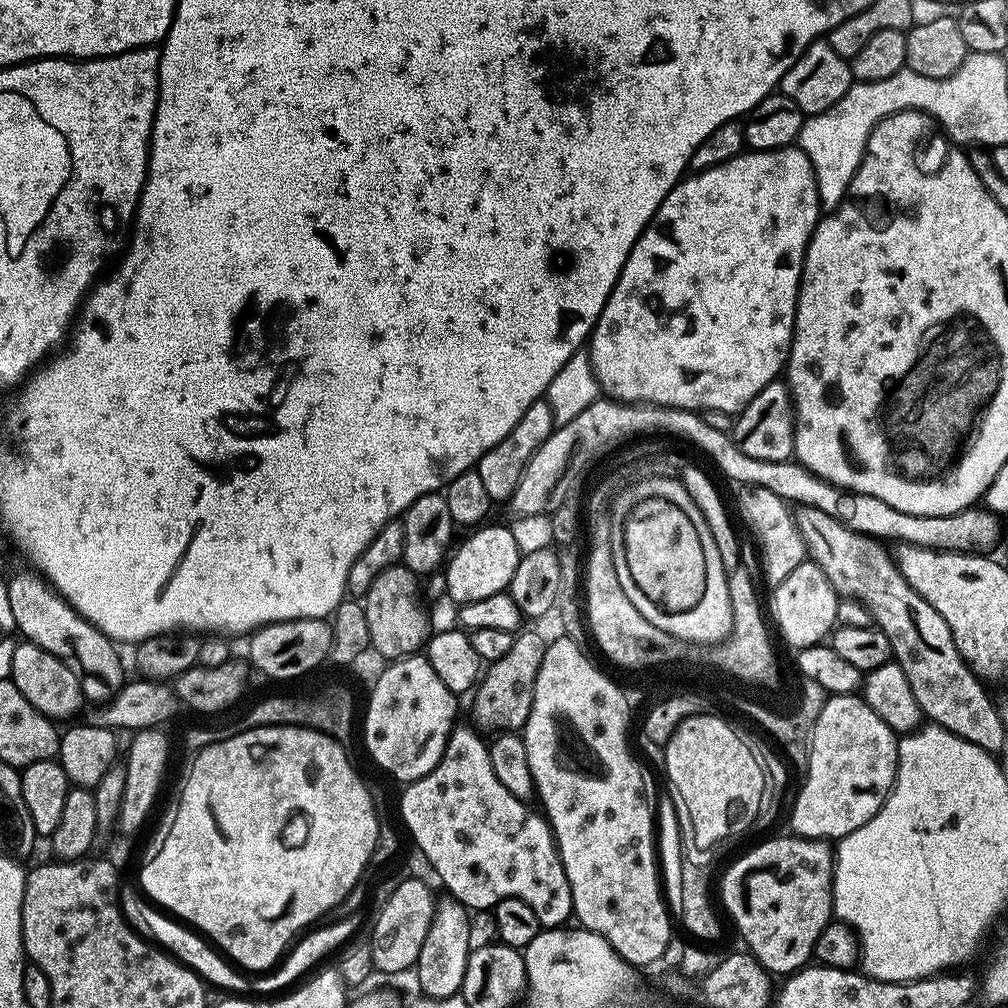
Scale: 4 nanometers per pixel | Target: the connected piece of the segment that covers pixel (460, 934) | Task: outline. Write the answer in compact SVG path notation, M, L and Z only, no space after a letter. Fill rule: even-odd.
M447 894L441 895L440 901L435 901L430 912L426 940L422 942L422 950L418 954L414 965L416 980L425 997L440 999L446 996L457 995L462 986L468 954L473 947L472 924L468 921L469 909L459 900Z

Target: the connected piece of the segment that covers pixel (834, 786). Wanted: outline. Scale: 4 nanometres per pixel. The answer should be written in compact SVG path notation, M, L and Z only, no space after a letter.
M829 695L811 730L809 746L809 766L804 777L804 785L792 804L792 828L797 836L809 838L843 838L858 830L886 802L892 784L896 780L896 762L898 759L898 736L892 731L872 707L859 695Z

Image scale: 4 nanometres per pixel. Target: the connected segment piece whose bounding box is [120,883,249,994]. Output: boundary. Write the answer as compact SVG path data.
M125 883L120 889L120 906L128 923L141 934L147 934L157 945L163 946L177 960L188 965L197 976L209 985L217 984L220 988L229 988L229 993L244 994L248 988L249 977L241 974L211 943L205 942L191 927L185 926L179 919L165 914L159 907L153 906L142 895L135 883Z

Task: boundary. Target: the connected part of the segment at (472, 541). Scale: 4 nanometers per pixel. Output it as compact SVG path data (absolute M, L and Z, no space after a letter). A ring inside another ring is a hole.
M504 526L504 528L488 527L477 527L473 531L476 533L460 549L457 547L447 561L448 596L453 600L453 605L459 606L478 602L482 598L490 598L494 594L505 591L512 583L522 555L514 542L514 534L511 527L508 526Z

